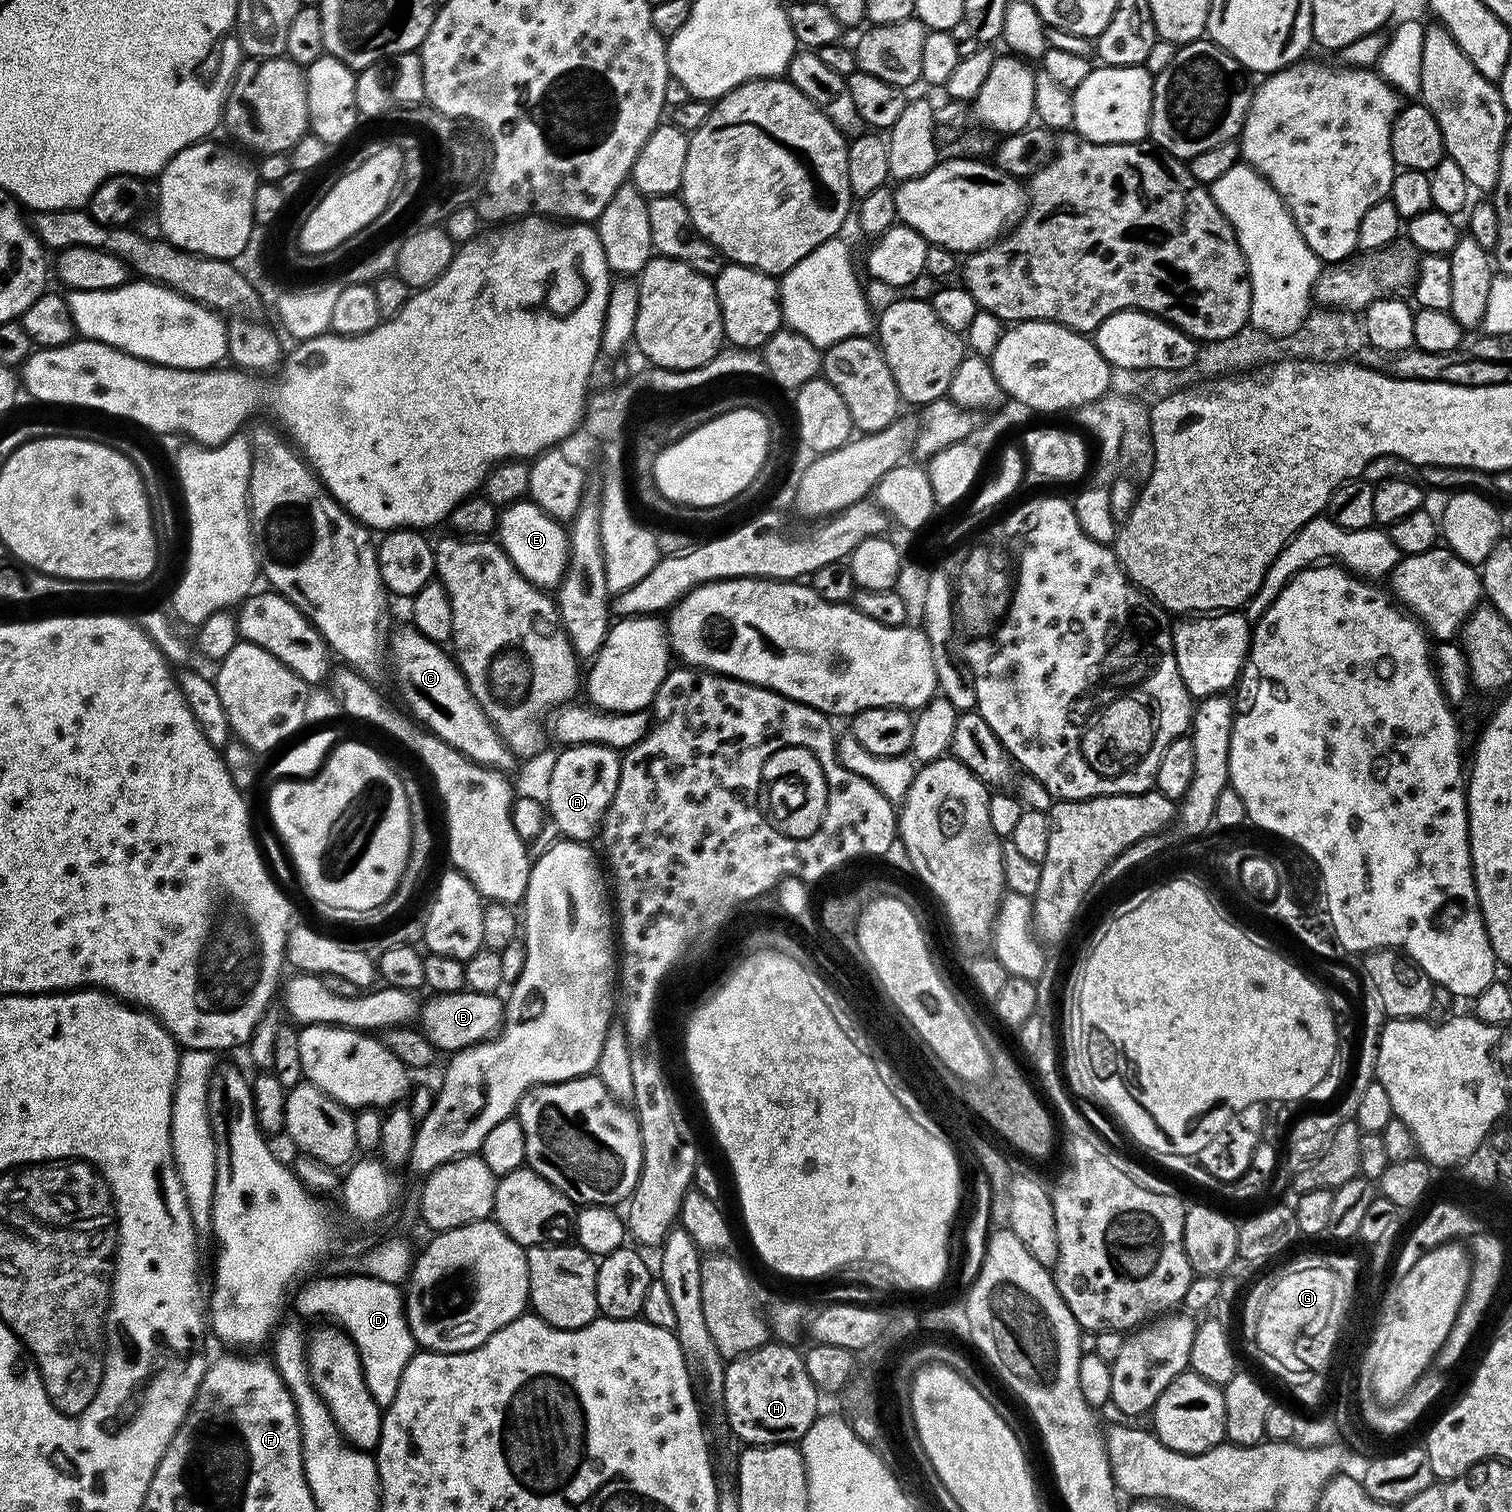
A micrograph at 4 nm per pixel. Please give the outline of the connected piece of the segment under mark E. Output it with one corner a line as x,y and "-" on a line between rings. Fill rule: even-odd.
525,498
507,505
499,513
499,530
500,547
528,581
545,590
555,589
560,584
568,569
569,557
569,533
561,521
548,516
531,499

